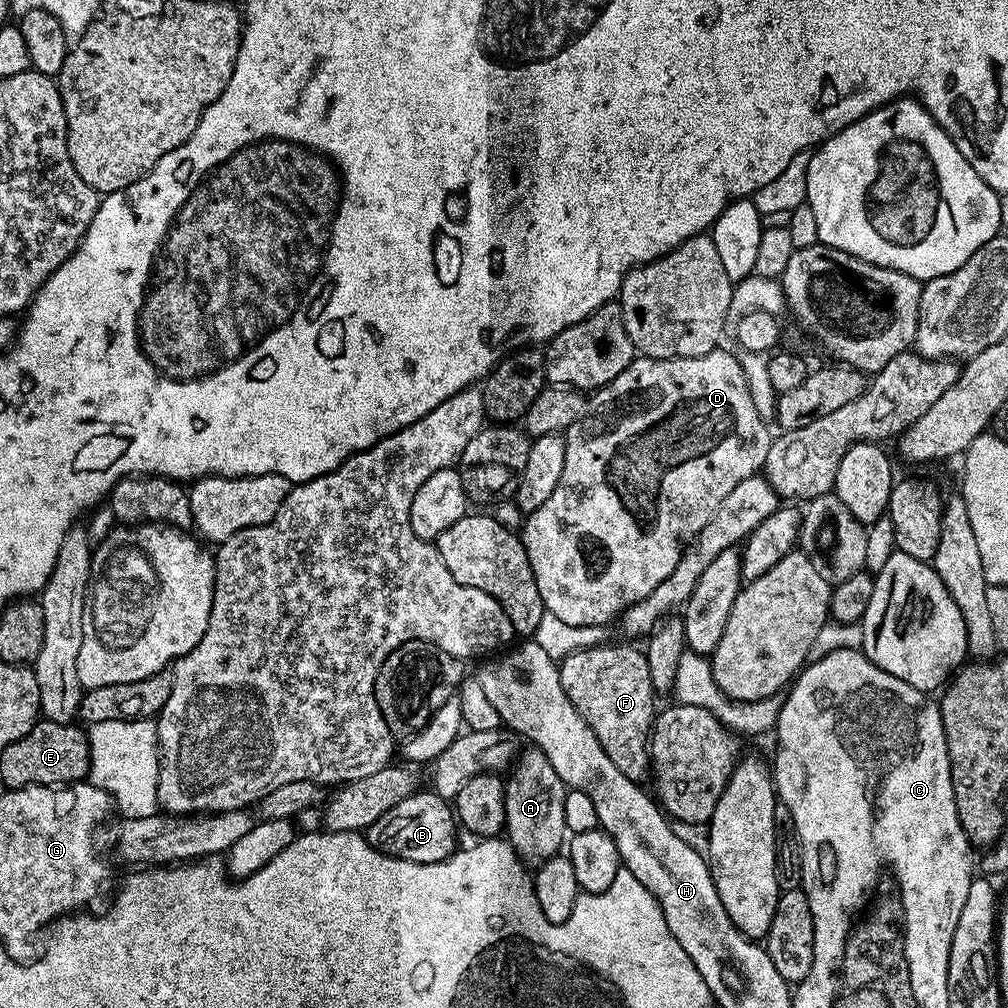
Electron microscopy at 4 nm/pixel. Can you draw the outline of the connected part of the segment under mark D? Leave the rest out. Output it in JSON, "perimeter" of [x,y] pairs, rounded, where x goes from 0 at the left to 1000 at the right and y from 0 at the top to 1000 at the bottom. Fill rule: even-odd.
{"perimeter":[[[711,347],[701,349],[695,353],[685,355],[665,355],[664,357],[650,357],[644,353],[635,353],[627,357],[609,379],[594,386],[586,394],[583,406],[559,430],[562,442],[562,458],[558,462],[558,474],[554,474],[554,482],[550,482],[550,490],[534,502],[534,506],[523,509],[519,517],[518,535],[520,545],[526,558],[526,565],[530,565],[530,577],[534,577],[534,589],[538,589],[541,607],[550,609],[564,621],[596,622],[606,620],[612,613],[618,611],[621,604],[629,601],[629,597],[637,597],[653,577],[661,577],[665,569],[673,562],[680,544],[687,539],[704,518],[708,506],[720,495],[720,490],[732,482],[732,478],[740,478],[740,474],[751,471],[760,458],[760,450],[764,446],[767,434],[762,433],[763,422],[748,407],[748,399],[744,396],[744,383],[734,362],[733,352],[725,353],[722,349]]]}

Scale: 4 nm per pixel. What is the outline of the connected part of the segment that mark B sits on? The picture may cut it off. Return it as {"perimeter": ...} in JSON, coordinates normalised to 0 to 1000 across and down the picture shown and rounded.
{"perimeter":[[[415,784],[379,808],[363,823],[363,828],[375,845],[399,854],[427,858],[448,849],[454,839],[452,825],[454,826],[454,817],[447,797],[431,785]]]}

